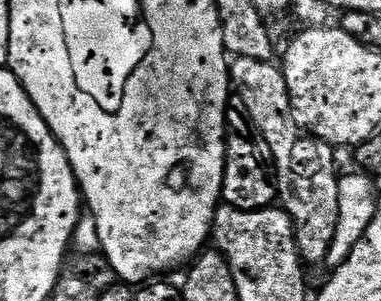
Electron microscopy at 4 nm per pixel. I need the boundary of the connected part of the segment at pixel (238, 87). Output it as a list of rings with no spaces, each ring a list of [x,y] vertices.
[[[232,57],[229,73],[234,97],[240,98],[253,116],[253,124],[269,144],[271,160],[275,164],[277,198],[282,209],[295,223],[295,243],[304,263],[326,263],[333,244],[339,219],[340,171],[335,171],[335,154],[330,142],[323,142],[308,134],[295,118],[289,88],[282,69],[274,61]]]

